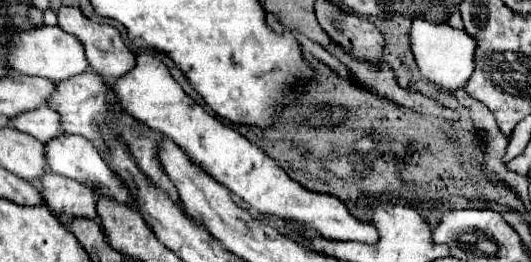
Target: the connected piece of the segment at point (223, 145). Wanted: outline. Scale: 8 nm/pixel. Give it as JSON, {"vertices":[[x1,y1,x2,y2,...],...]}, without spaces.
{"vertices":[[136,55,134,69,114,83,114,91,118,91,118,103,122,103,122,111,130,111,130,115,134,115,134,119,140,123,146,123,168,139,174,139,174,143,178,143,194,163,198,163,218,183,230,187,230,191,240,201,244,201,248,209,254,209,262,215,276,215,280,219,296,221,304,227,316,229,322,237,332,241,374,243,378,239,376,229,370,223,356,221,342,201,332,195,304,189,292,181,286,171,280,169,276,161,260,147,194,103,174,81,168,67,154,55]]}

